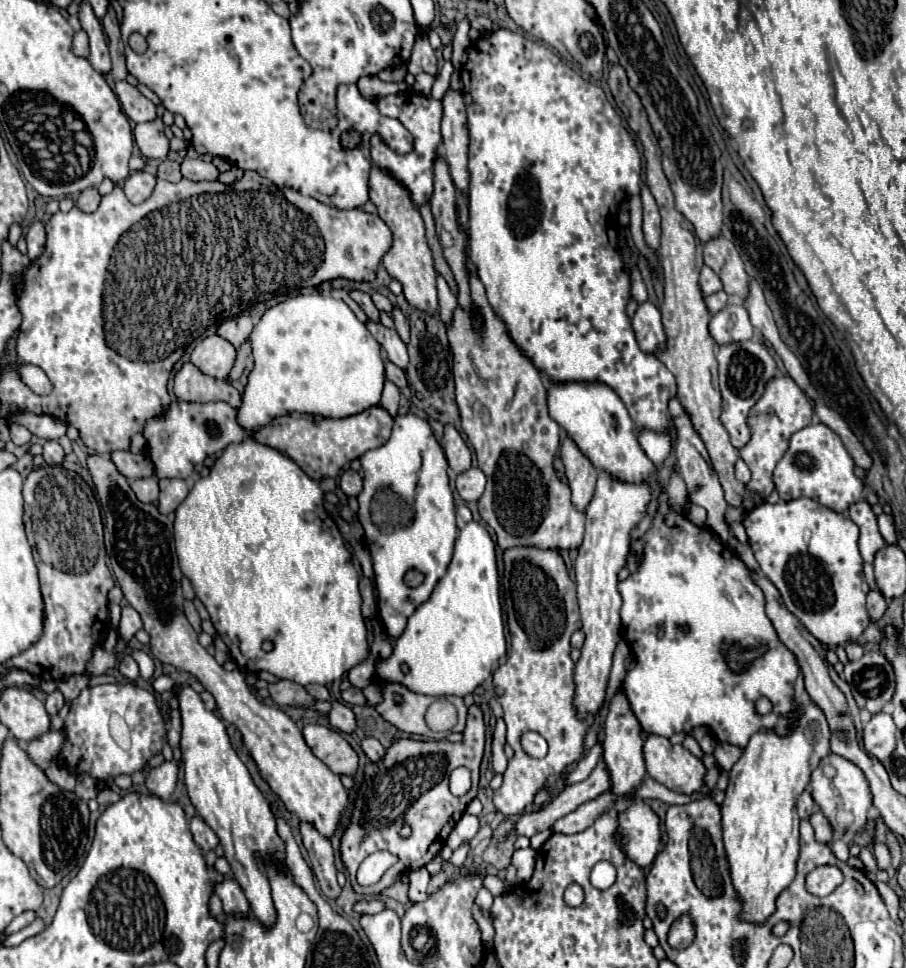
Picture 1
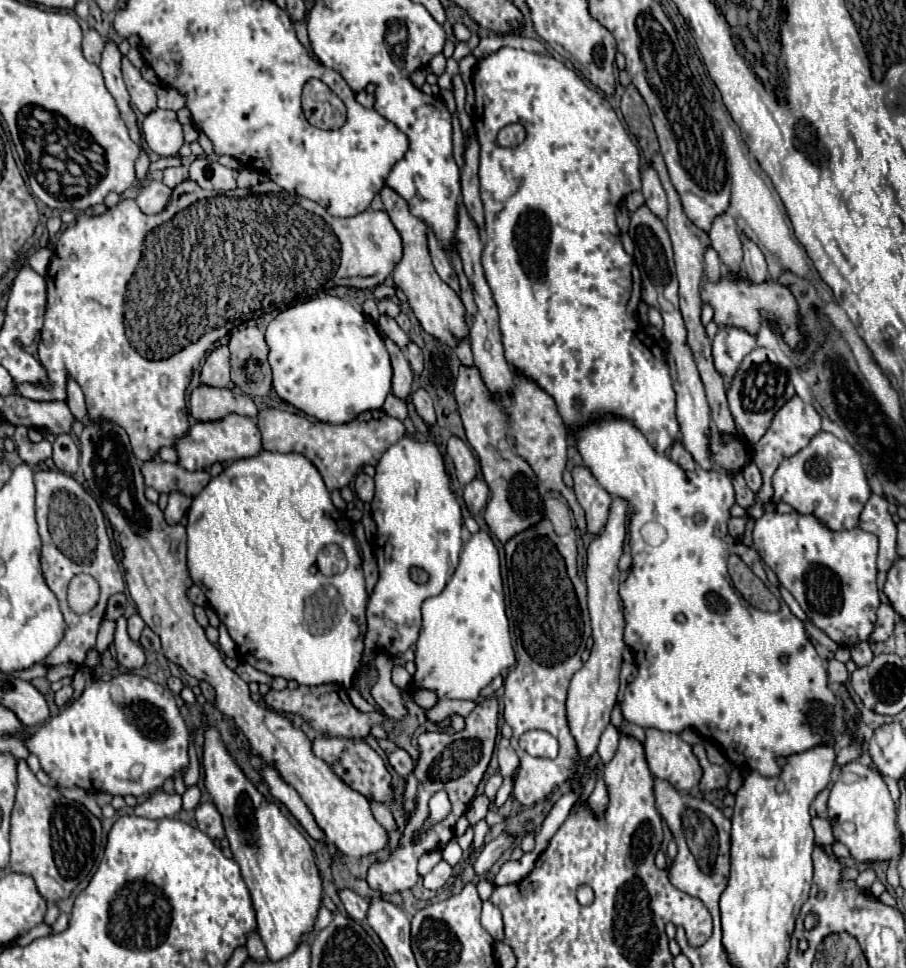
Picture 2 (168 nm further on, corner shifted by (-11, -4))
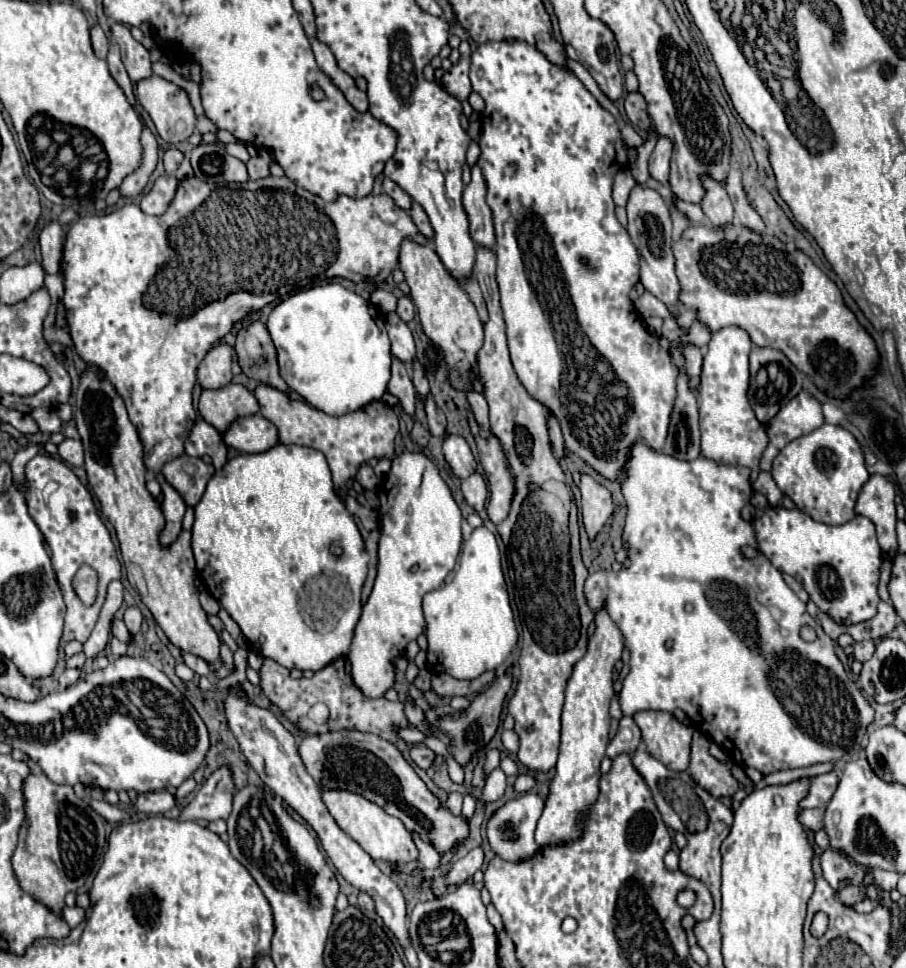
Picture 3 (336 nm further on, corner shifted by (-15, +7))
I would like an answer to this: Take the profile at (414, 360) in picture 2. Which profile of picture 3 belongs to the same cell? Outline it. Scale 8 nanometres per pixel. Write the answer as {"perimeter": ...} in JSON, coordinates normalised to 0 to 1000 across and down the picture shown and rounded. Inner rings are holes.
{"perimeter":[[[458,373],[456,383],[454,383],[454,389],[456,389],[456,398],[458,398],[460,408],[465,410],[465,414],[469,414],[469,410],[474,408],[474,396],[471,396],[471,389],[469,389],[467,379],[462,377],[462,373]]]}

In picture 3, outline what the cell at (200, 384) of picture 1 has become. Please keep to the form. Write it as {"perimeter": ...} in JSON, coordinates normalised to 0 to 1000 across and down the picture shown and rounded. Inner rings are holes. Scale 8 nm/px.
{"perimeter":[[[253,396],[244,402],[226,402],[220,410],[222,431],[242,447],[248,447],[259,433],[281,429],[284,425],[286,416],[281,408],[268,398],[259,396]]]}

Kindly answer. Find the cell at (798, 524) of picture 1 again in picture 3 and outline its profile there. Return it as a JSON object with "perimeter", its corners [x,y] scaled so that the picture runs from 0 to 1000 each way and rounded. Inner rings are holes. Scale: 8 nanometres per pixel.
{"perimeter":[[[858,522],[836,534],[831,546],[836,565],[851,584],[877,596],[893,613],[893,619],[922,644],[944,646],[968,633],[968,623],[972,621],[968,615],[968,600],[975,577],[966,542],[957,534],[944,532],[930,542],[911,542],[897,538],[882,526],[871,528]]]}

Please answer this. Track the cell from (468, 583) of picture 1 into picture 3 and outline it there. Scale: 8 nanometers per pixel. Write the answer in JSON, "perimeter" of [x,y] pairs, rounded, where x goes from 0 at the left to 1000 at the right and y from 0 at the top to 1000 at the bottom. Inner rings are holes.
{"perimeter":[[[526,544],[518,559],[513,559],[507,571],[507,586],[502,588],[500,600],[471,613],[467,617],[467,631],[471,642],[471,685],[474,691],[493,695],[502,701],[524,701],[535,693],[549,691],[564,675],[571,664],[571,648],[566,642],[566,631],[562,625],[562,615],[553,590],[553,573],[546,559],[546,553],[538,544]]]}

